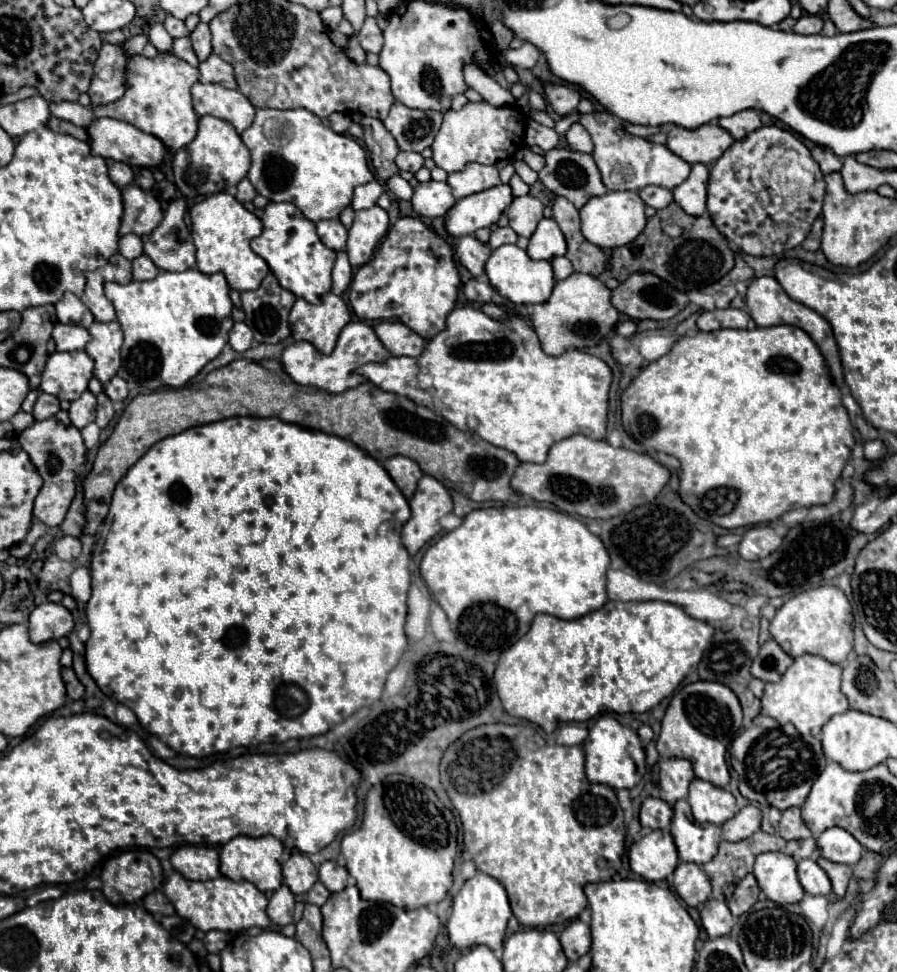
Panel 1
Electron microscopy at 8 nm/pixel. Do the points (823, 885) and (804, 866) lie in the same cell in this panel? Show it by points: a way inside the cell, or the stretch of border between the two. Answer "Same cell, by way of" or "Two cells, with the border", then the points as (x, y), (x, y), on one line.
Same cell, by way of (808, 864)

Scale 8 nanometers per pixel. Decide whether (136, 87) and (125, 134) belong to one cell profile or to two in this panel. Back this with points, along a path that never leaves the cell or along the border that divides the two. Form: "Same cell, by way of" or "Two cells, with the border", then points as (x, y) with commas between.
Two cells, with the border (95, 117), (110, 117), (111, 119), (130, 123), (137, 129), (158, 137), (167, 146), (168, 152), (171, 155)

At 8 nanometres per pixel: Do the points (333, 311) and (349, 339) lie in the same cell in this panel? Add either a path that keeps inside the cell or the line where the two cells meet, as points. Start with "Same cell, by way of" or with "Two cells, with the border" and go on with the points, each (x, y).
Two cells, with the border (294, 342), (308, 341), (319, 353), (330, 355), (337, 344), (337, 339), (343, 327), (352, 321)

